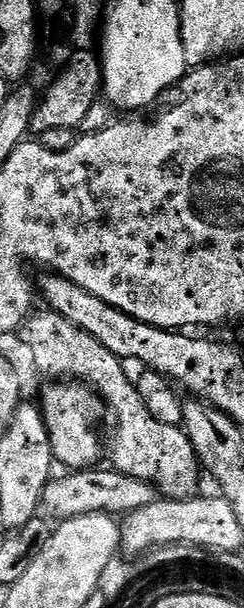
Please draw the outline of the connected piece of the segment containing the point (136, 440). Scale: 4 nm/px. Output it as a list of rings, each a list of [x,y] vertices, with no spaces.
[[[50,311],[32,312],[18,330],[17,337],[23,340],[31,352],[31,361],[51,379],[78,379],[86,383],[103,398],[115,412],[115,430],[111,433],[111,461],[114,468],[125,475],[133,475],[142,481],[150,481],[164,498],[180,501],[194,497],[200,492],[199,456],[193,451],[187,434],[178,425],[158,422],[145,407],[136,382],[127,373],[124,362],[113,356],[93,335],[81,331],[69,319]]]

